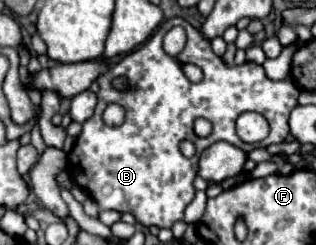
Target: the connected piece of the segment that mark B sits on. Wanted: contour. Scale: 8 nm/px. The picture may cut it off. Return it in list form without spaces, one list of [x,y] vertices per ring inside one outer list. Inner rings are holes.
[[[174,17],[164,21],[158,31],[136,51],[128,53],[120,63],[112,65],[104,75],[98,77],[98,105],[94,115],[82,123],[82,133],[78,135],[74,149],[68,153],[68,161],[72,165],[72,177],[76,181],[76,185],[86,191],[102,211],[106,209],[114,209],[114,211],[130,211],[136,221],[140,221],[144,227],[172,227],[176,221],[182,219],[186,205],[194,199],[194,177],[196,177],[196,169],[198,169],[198,157],[200,153],[210,147],[216,141],[228,141],[228,143],[236,143],[240,149],[244,149],[246,153],[256,149],[256,147],[268,147],[272,143],[282,143],[288,135],[290,135],[290,127],[288,127],[288,115],[290,111],[296,107],[298,103],[298,95],[300,89],[292,83],[292,81],[272,81],[266,77],[266,71],[262,65],[258,63],[250,63],[246,61],[244,65],[226,65],[218,55],[214,55],[210,41],[206,41],[198,29],[194,29],[188,21]],[[172,25],[180,25],[186,29],[186,47],[184,51],[178,55],[178,61],[172,59],[164,49],[162,49],[162,39],[166,35],[166,31]],[[180,63],[194,63],[202,69],[204,79],[200,83],[190,83],[186,79],[186,75],[180,69]],[[116,77],[124,77],[128,81],[128,89],[120,91],[112,85],[112,81]],[[110,103],[118,103],[126,109],[126,119],[120,127],[108,127],[102,121],[102,113]],[[244,111],[258,111],[266,117],[266,121],[270,123],[270,135],[260,141],[260,143],[242,143],[240,137],[236,135],[236,119],[240,113]],[[198,117],[204,117],[212,123],[212,133],[208,137],[198,137],[194,135],[194,121]],[[188,139],[196,145],[196,155],[192,159],[186,159],[178,145],[180,141]]]

